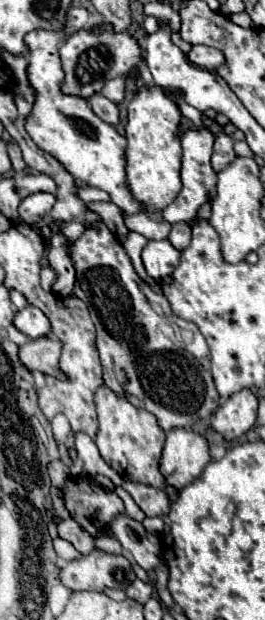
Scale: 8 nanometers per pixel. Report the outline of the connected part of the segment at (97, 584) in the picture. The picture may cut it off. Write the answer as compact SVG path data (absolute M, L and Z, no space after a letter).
M91 551L61 569L61 581L73 591L103 591L105 587L125 589L135 581L135 571L125 555Z

